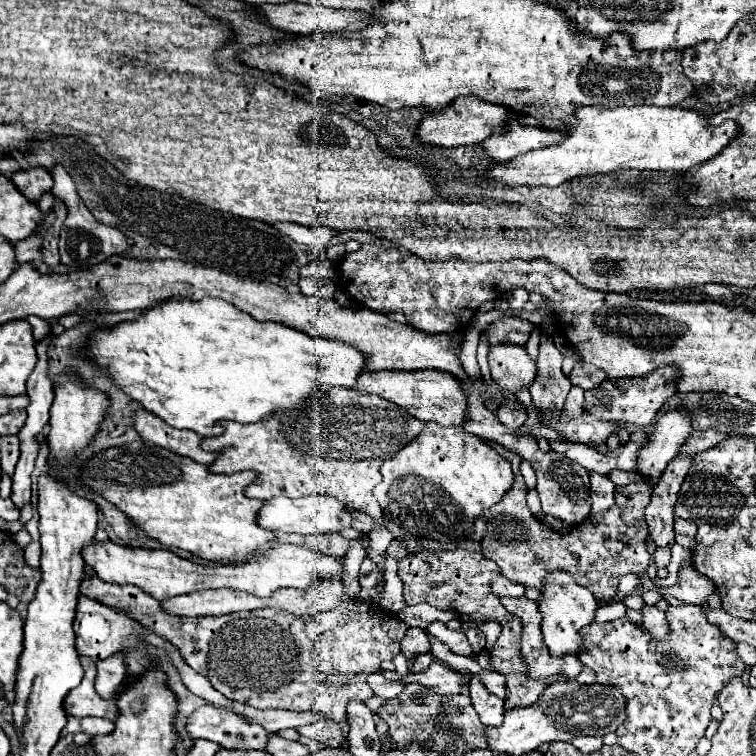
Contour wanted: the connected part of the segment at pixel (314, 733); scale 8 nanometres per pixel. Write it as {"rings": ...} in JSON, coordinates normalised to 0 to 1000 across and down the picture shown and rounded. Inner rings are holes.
{"rings":[[[423,951],[423,954],[415,954],[410,959],[399,959],[392,967],[399,975],[431,983],[434,988],[450,988],[452,985],[452,964],[450,964],[450,959],[444,959],[439,954]]]}

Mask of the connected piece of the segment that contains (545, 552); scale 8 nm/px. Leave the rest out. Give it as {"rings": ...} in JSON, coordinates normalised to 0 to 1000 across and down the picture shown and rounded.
{"rings":[[[651,586],[651,591],[664,599],[680,623],[677,649],[669,652],[656,671],[640,673],[638,684],[646,692],[646,700],[635,716],[640,737],[651,739],[667,763],[675,769],[690,771],[696,776],[714,779],[717,766],[728,758],[728,753],[754,755],[765,774],[783,782],[783,787],[794,795],[812,795],[817,787],[817,769],[828,758],[852,758],[860,747],[860,731],[854,726],[854,689],[852,671],[860,665],[860,644],[854,639],[833,639],[825,644],[815,644],[815,665],[804,676],[796,676],[796,689],[775,687],[754,702],[733,702],[714,687],[709,687],[696,671],[696,639],[688,628],[690,604],[669,591]]]}

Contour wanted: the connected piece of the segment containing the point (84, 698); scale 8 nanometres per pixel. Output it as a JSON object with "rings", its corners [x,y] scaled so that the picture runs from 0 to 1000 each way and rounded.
{"rings":[[[106,869],[106,877],[111,882],[111,898],[108,903],[95,911],[85,927],[85,938],[90,946],[98,948],[138,948],[146,954],[153,954],[156,948],[156,917],[148,925],[135,925],[124,911],[127,898],[127,874]]]}

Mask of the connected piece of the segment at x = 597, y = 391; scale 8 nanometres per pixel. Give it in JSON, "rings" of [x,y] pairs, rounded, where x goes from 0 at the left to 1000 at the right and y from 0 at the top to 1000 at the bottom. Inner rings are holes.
{"rings":[[[870,485],[860,491],[852,499],[839,499],[839,501],[804,501],[796,509],[775,517],[775,533],[780,536],[780,546],[788,549],[791,554],[802,557],[825,557],[831,562],[841,565],[857,565],[868,549],[868,544],[889,525],[894,515],[894,504],[899,491],[897,485]]]}

